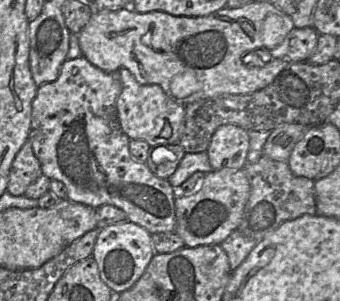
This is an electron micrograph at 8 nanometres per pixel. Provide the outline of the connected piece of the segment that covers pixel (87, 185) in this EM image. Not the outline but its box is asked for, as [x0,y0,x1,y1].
[29,57,178,234]

